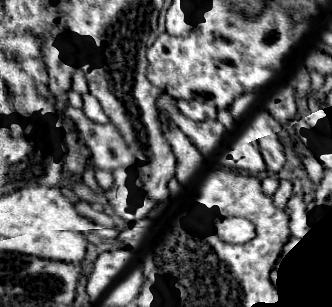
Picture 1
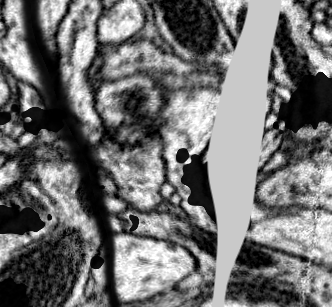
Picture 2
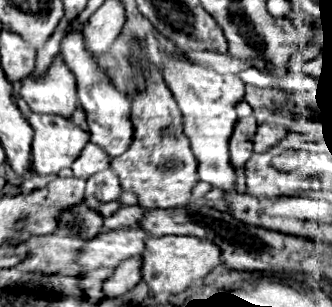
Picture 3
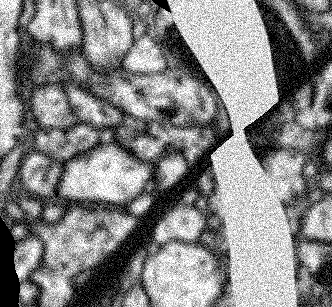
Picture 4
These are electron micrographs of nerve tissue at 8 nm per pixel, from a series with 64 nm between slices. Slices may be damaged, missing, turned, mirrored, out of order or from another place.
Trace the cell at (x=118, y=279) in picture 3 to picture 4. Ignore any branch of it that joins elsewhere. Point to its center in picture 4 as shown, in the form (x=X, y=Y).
(x=139, y=300)

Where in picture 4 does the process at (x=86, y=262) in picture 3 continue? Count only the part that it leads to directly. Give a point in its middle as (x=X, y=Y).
(x=183, y=223)

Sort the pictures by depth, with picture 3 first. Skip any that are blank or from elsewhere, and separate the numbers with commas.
3, 2, 4, 1

